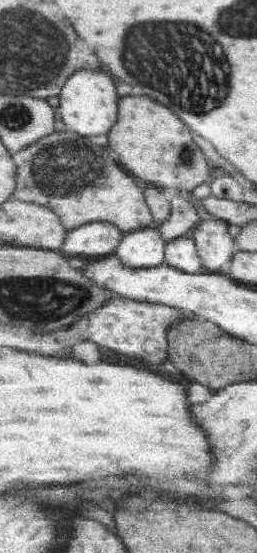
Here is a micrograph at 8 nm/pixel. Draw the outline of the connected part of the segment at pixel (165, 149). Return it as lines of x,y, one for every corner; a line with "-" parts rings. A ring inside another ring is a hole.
131,95
121,98
117,107
121,105
121,121
113,127
109,133
111,137
111,149
121,155
121,161
129,167
135,176
143,181
149,181
157,187
177,189
180,194
188,194
195,187
209,183
211,181
211,165
203,157
201,147
193,141
191,129
165,105
157,103
151,97
131,97

